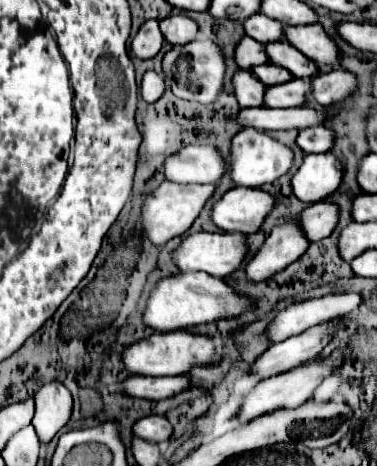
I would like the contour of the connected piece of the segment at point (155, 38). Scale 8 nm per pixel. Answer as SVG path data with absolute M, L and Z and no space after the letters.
M145 21L131 41L131 51L139 59L151 59L161 51L163 37L159 31L159 21Z

